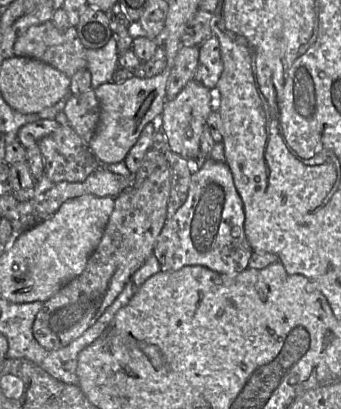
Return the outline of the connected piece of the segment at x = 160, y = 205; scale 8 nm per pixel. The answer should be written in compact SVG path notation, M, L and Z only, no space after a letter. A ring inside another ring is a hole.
M167 166L152 172L137 188L128 188L115 197L114 210L104 229L102 238L90 256L84 271L63 286L54 296L43 303L33 323L33 335L46 350L59 350L82 335L91 327L122 292L131 276L154 253L154 247L167 220L167 204L171 178Z

